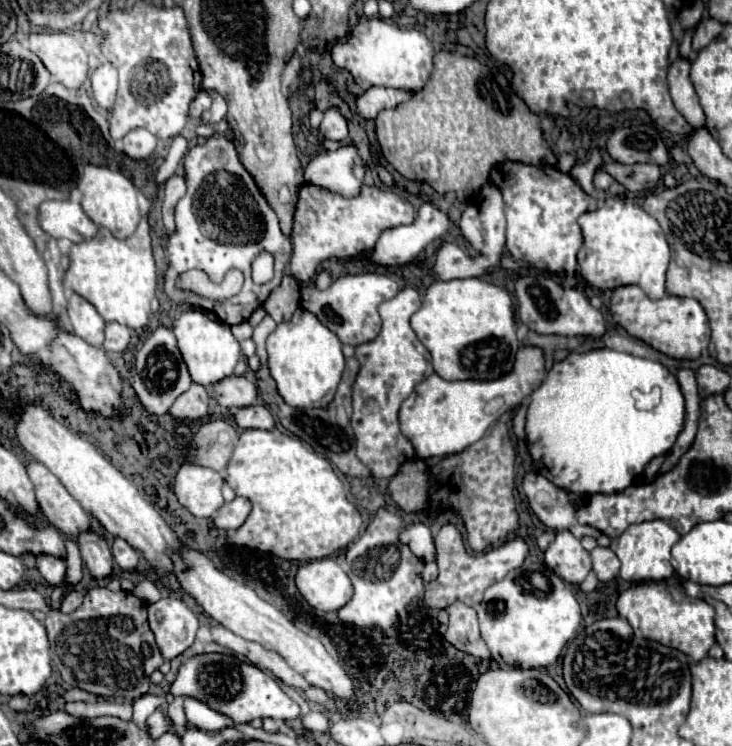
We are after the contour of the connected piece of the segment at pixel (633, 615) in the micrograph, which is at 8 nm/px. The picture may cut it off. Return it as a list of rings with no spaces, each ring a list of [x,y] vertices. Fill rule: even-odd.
[[[641,583],[637,587],[627,589],[618,597],[617,611],[620,616],[631,623],[637,637],[653,639],[653,641],[657,641],[661,645],[679,649],[685,655],[689,655],[693,661],[701,661],[703,657],[707,657],[709,647],[715,643],[715,623],[713,623],[715,611],[713,611],[713,607],[709,603],[705,603],[703,599],[689,597],[681,587],[673,587],[669,583]]]

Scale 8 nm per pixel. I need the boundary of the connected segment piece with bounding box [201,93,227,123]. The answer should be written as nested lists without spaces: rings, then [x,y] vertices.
[[[215,93],[211,109],[207,109],[207,111],[201,115],[201,119],[203,119],[203,121],[209,121],[209,123],[219,123],[219,121],[225,117],[225,113],[227,113],[227,103],[225,103],[225,99],[223,99],[221,95]]]

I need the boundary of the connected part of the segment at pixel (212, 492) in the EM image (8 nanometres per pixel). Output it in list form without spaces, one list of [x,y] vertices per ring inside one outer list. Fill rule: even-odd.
[[[183,461],[175,475],[173,491],[179,503],[195,517],[213,517],[225,503],[221,495],[223,483],[223,473]]]

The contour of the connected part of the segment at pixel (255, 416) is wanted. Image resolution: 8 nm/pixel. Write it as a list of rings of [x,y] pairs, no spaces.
[[[255,403],[253,407],[245,407],[245,409],[239,409],[235,413],[235,421],[241,429],[265,429],[265,431],[271,431],[277,427],[277,421],[275,417],[269,413],[269,409],[263,405],[263,403]]]

